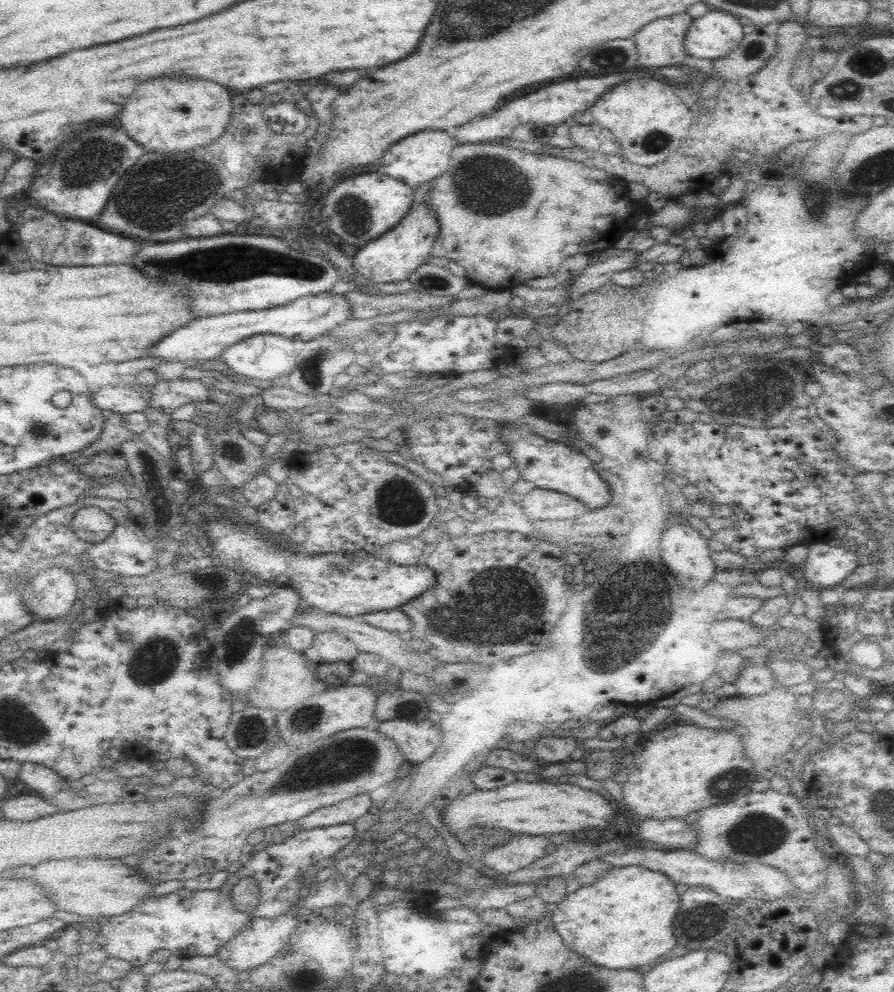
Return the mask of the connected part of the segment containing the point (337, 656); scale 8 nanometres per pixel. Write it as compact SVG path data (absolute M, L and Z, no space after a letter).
M317 632L311 649L315 661L335 663L354 660L358 654L357 646L337 632Z

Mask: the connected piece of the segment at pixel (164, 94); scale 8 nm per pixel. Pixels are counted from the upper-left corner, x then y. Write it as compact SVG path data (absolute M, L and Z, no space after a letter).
M174 76L156 78L136 87L120 112L126 134L146 152L186 152L218 140L229 125L234 92L211 80Z

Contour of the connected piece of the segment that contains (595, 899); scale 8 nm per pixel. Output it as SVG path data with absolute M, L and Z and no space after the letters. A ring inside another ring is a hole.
M636 865L612 867L610 872L606 872L592 884L581 887L573 885L566 898L551 907L552 923L562 942L568 948L572 948L576 954L588 958L592 964L606 966L612 970L620 970L620 968L634 970L638 966L644 966L664 956L676 946L676 938L672 934L672 920L680 906L680 896L678 896L680 890L678 884L662 872ZM628 900L638 900L638 908L630 908L634 904Z

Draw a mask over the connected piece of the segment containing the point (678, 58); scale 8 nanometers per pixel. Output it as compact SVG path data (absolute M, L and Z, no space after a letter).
M695 11L656 18L634 34L638 62L642 66L674 66L690 62L684 51L684 34L695 19Z

